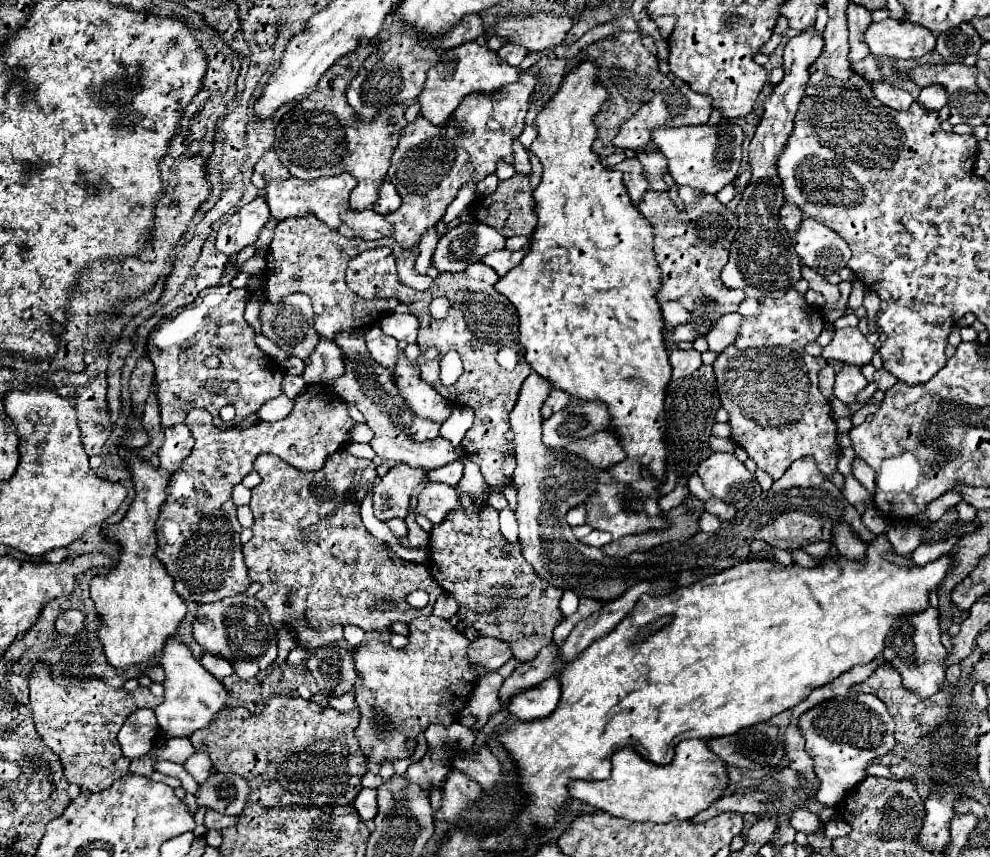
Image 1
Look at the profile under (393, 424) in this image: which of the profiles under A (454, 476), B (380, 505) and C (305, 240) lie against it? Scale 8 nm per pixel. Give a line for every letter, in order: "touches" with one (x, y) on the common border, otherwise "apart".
A: touches (443, 466)
B: touches (411, 465)
C: touches (346, 329)

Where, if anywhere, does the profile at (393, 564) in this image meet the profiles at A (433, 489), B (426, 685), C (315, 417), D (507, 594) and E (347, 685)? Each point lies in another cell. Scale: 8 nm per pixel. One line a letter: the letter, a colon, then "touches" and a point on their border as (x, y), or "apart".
A: apart
B: touches (419, 617)
C: touches (317, 469)
D: touches (435, 579)
E: touches (326, 645)

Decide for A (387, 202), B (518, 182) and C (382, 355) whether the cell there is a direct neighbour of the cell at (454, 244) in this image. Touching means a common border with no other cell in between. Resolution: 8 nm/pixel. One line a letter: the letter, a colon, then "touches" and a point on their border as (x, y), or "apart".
A: apart
B: touches (492, 227)
C: apart

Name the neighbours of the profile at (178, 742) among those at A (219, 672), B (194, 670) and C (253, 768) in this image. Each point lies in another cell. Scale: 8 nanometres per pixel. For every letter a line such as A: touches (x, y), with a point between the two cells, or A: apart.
A: apart
B: touches (178, 735)
C: touches (192, 744)

